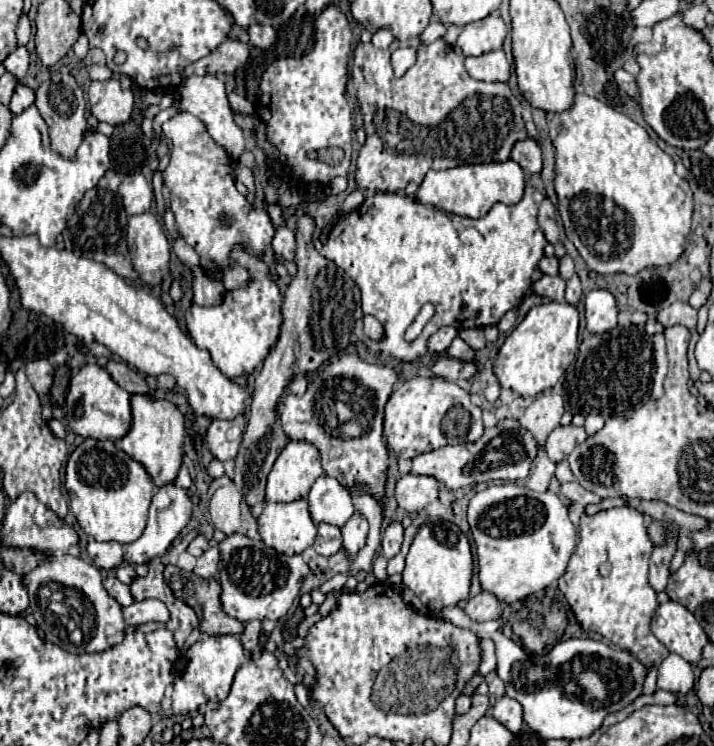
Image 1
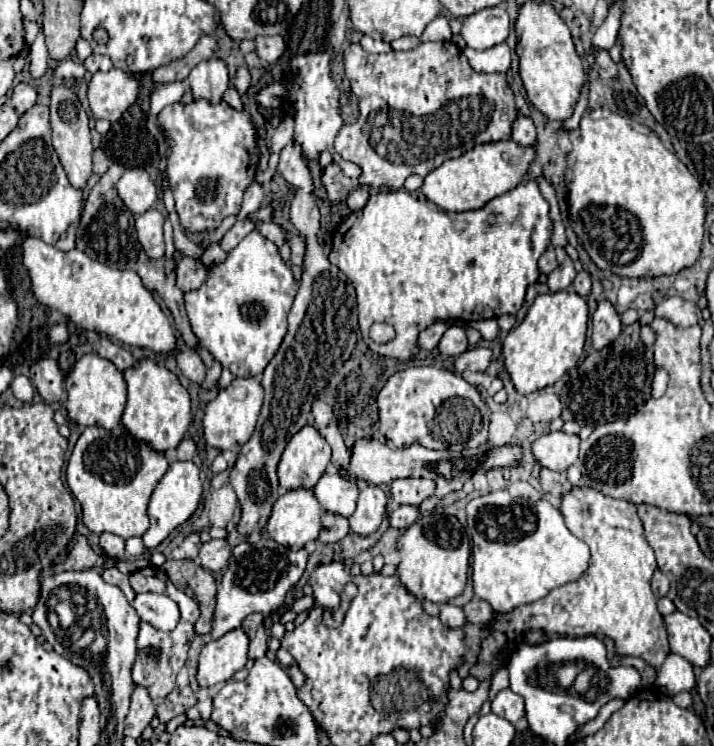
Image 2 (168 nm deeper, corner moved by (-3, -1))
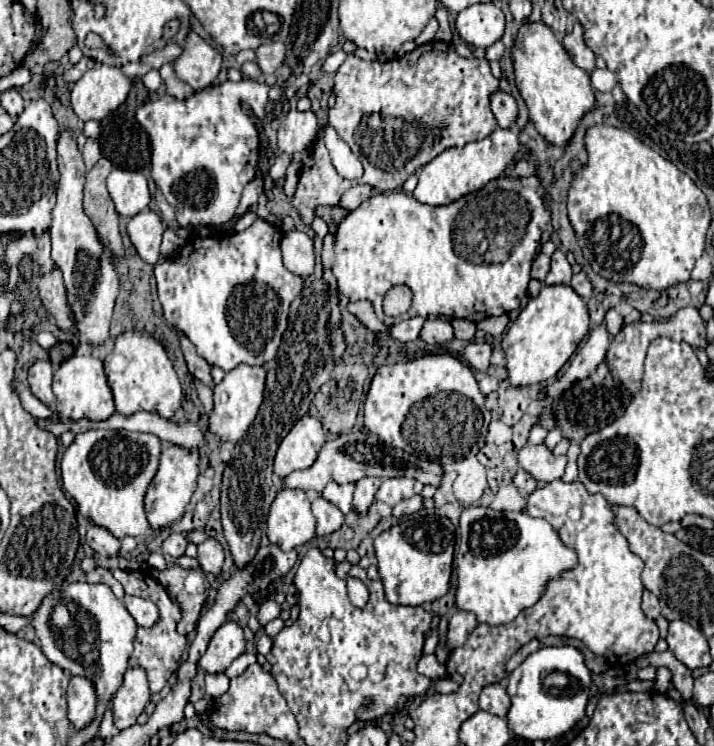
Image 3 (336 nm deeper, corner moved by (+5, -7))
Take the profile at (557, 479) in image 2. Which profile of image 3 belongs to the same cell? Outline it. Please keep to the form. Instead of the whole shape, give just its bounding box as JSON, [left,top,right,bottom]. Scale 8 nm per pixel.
[513,470,539,496]

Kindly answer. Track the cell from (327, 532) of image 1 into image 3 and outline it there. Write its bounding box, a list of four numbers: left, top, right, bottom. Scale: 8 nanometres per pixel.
[313,498,345,536]

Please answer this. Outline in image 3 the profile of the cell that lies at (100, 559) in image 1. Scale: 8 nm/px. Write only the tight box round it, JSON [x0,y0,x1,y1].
[87,526,121,558]

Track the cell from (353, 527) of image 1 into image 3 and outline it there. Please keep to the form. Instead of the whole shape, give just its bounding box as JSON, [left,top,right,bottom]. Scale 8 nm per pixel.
[353,478,381,512]

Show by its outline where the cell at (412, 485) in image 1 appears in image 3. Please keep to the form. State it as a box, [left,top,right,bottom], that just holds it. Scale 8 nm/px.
[375,478,423,506]

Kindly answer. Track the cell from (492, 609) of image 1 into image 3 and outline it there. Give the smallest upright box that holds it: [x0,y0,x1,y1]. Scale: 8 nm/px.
[447,610,477,648]

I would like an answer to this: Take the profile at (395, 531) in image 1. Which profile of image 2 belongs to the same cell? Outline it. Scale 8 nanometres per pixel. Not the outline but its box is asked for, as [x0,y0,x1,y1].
[389,506,419,530]

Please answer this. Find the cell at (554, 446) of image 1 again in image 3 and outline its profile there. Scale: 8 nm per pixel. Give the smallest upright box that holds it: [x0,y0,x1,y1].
[519,444,567,482]

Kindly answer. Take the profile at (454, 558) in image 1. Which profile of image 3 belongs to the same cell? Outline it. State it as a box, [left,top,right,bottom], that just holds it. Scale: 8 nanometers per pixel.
[375,514,453,606]

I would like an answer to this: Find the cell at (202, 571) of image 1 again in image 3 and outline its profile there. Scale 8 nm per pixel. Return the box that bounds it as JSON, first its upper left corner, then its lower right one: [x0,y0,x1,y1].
[197,538,223,574]

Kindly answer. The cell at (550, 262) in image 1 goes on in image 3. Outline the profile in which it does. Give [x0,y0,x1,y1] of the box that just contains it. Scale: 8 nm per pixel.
[531,254,549,282]

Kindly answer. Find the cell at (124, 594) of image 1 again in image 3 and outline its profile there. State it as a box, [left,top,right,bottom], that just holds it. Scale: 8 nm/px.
[87,568,125,600]

